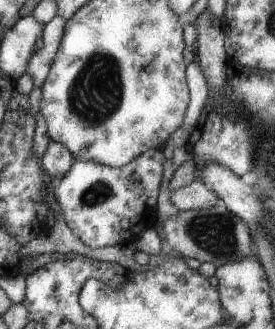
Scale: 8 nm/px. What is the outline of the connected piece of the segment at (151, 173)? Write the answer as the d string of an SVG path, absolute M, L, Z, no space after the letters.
M152 149L120 168L96 161L77 162L54 184L50 201L56 215L61 215L69 229L92 247L132 246L142 231L155 228L157 195L163 181L163 149Z

